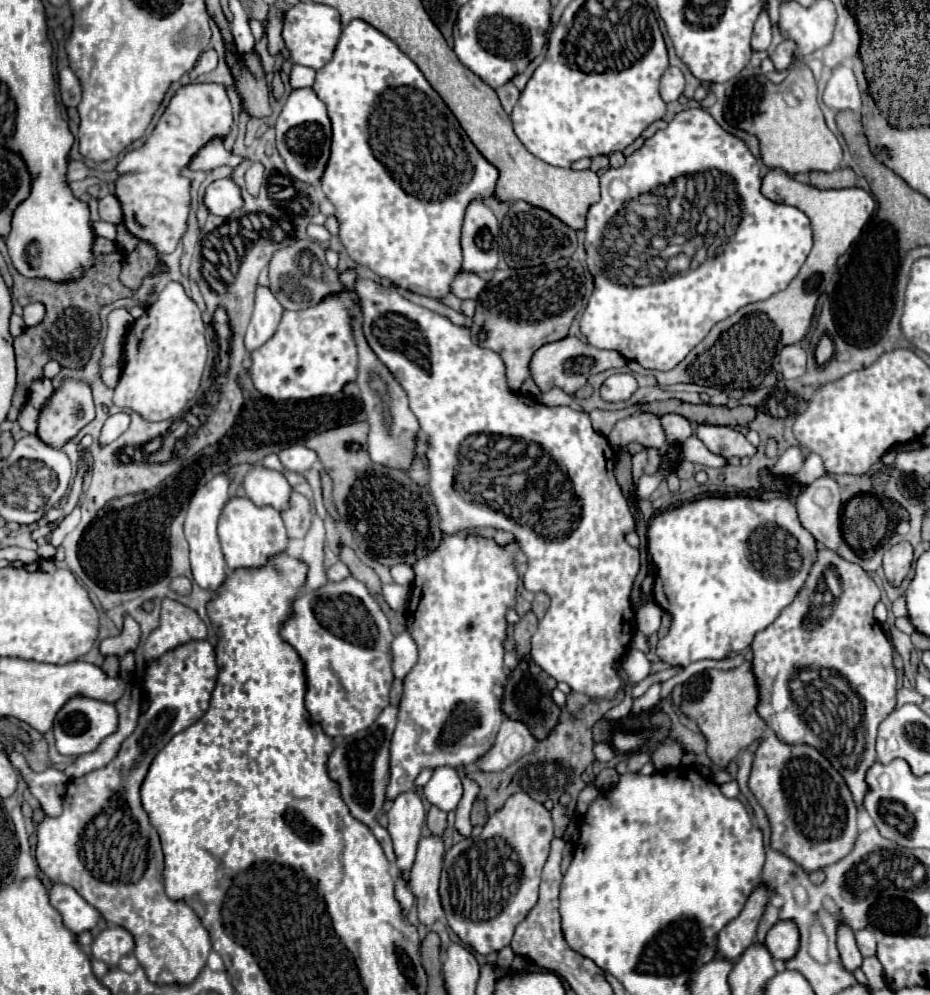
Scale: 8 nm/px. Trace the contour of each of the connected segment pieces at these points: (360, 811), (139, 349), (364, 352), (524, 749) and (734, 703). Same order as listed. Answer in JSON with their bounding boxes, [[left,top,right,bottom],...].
[[328,705,398,861],[114,281,208,421],[350,301,420,471],[476,719,536,773],[678,661,766,769]]

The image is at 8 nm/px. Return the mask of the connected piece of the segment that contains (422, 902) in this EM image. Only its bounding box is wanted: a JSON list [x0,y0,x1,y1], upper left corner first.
[410,837,444,925]

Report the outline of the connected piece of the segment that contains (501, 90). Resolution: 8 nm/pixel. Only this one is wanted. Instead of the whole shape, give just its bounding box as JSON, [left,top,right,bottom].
[496,81,520,115]

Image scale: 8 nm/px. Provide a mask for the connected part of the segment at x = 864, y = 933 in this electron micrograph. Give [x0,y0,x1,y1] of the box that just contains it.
[856,929,876,957]

